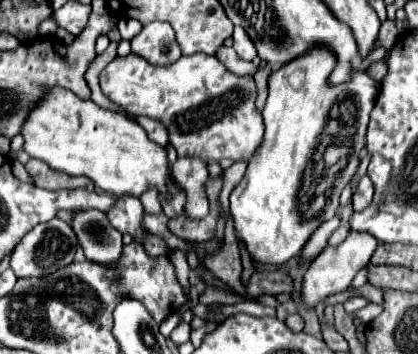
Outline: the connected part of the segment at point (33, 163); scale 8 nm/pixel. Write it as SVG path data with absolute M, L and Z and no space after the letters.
M30 160L26 164L26 172L32 176L34 186L46 188L46 190L64 190L64 188L72 190L72 188L90 184L90 180L86 176L68 176L64 172L56 172L52 168L48 168L44 162L38 162L38 160Z

